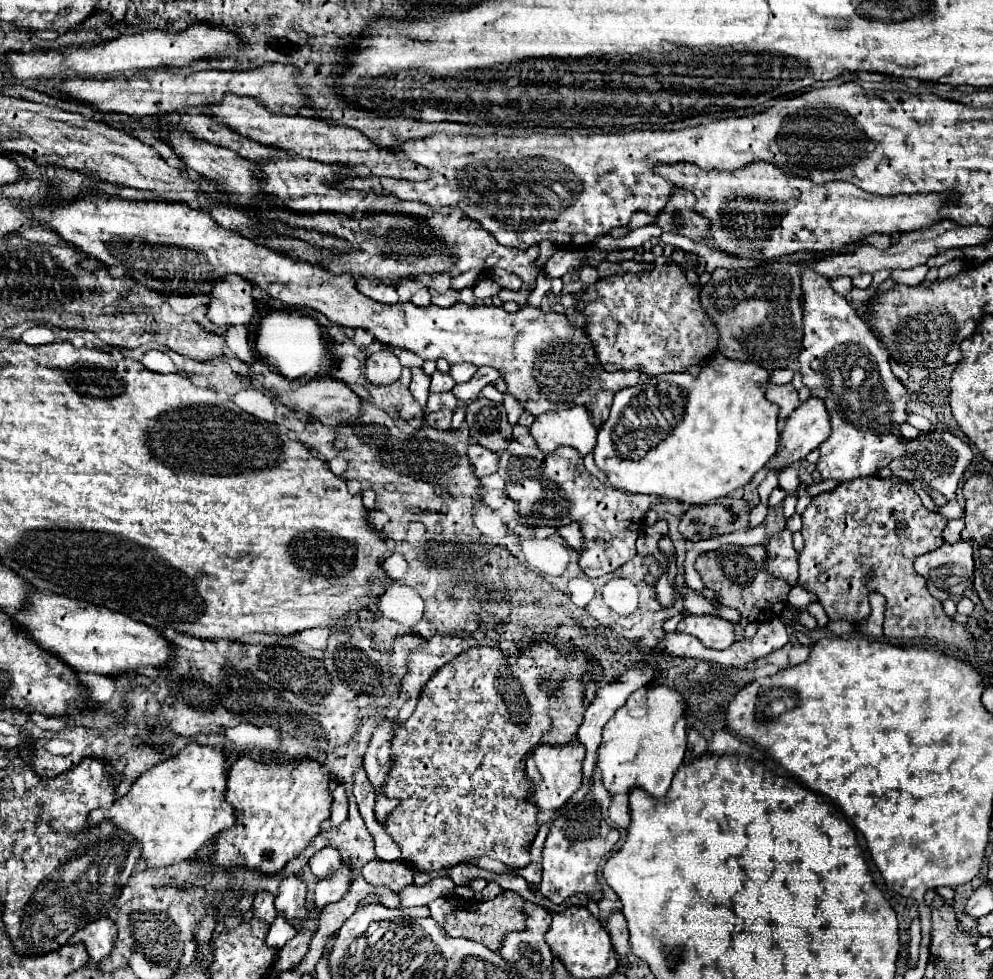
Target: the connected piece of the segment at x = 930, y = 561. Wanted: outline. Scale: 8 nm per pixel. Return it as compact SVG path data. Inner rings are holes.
M958 541L954 545L950 543L944 543L942 547L930 551L930 553L924 553L920 555L916 561L914 561L914 567L916 571L926 579L926 585L928 585L928 591L940 599L940 601L946 601L946 599L952 599L954 603L958 603L960 599L964 597L970 597L974 593L974 557L972 557L972 541Z

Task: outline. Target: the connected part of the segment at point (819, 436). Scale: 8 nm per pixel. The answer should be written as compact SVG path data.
M810 397L804 401L786 421L782 431L782 451L776 461L776 469L790 465L790 461L804 459L810 451L818 449L818 445L830 435L830 417L826 415L824 401L818 397Z

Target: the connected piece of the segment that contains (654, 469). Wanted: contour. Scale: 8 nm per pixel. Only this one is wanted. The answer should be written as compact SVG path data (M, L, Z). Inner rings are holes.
M715 353L702 363L700 375L668 373L664 379L640 389L622 389L612 403L610 417L598 431L594 461L608 483L628 493L678 499L688 505L714 503L742 489L776 453L778 405L764 397L768 371L741 361L730 361Z

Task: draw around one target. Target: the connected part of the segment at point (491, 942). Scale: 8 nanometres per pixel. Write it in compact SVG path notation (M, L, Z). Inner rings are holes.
M504 891L504 893L500 893L498 897L494 897L490 901L472 901L472 899L468 901L468 899L448 897L448 899L432 901L428 907L430 907L430 917L438 925L442 925L450 937L472 939L472 941L484 943L490 951L496 951L506 933L524 929L526 915L522 911L522 903L524 903L524 899L518 893Z

